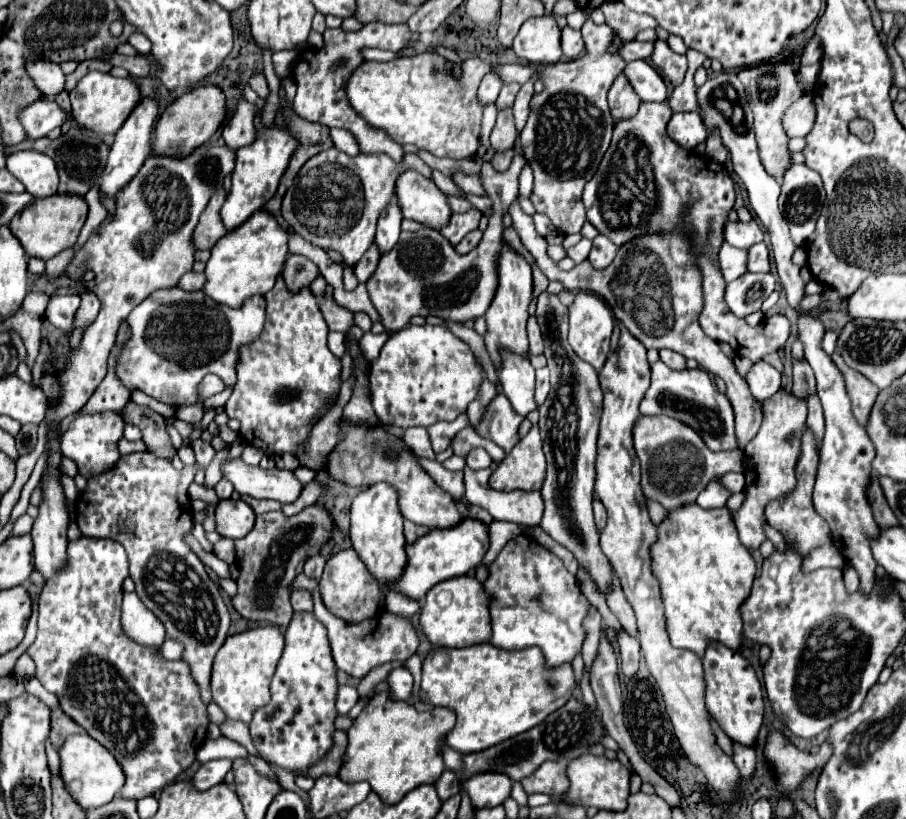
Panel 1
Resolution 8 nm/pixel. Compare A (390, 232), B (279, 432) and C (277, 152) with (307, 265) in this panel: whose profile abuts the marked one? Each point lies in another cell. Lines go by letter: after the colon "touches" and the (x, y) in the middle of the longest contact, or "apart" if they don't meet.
A: apart
B: touches (288, 287)
C: apart

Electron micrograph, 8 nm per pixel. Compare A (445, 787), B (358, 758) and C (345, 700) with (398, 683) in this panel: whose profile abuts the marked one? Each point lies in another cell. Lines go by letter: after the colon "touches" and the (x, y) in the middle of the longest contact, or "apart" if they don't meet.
A: apart
B: touches (398, 698)
C: apart

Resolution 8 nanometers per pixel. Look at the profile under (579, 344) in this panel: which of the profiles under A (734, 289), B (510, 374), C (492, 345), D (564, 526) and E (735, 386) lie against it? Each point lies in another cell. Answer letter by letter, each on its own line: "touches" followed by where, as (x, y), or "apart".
A: apart
B: apart
C: apart
D: touches (571, 346)
E: touches (602, 298)

